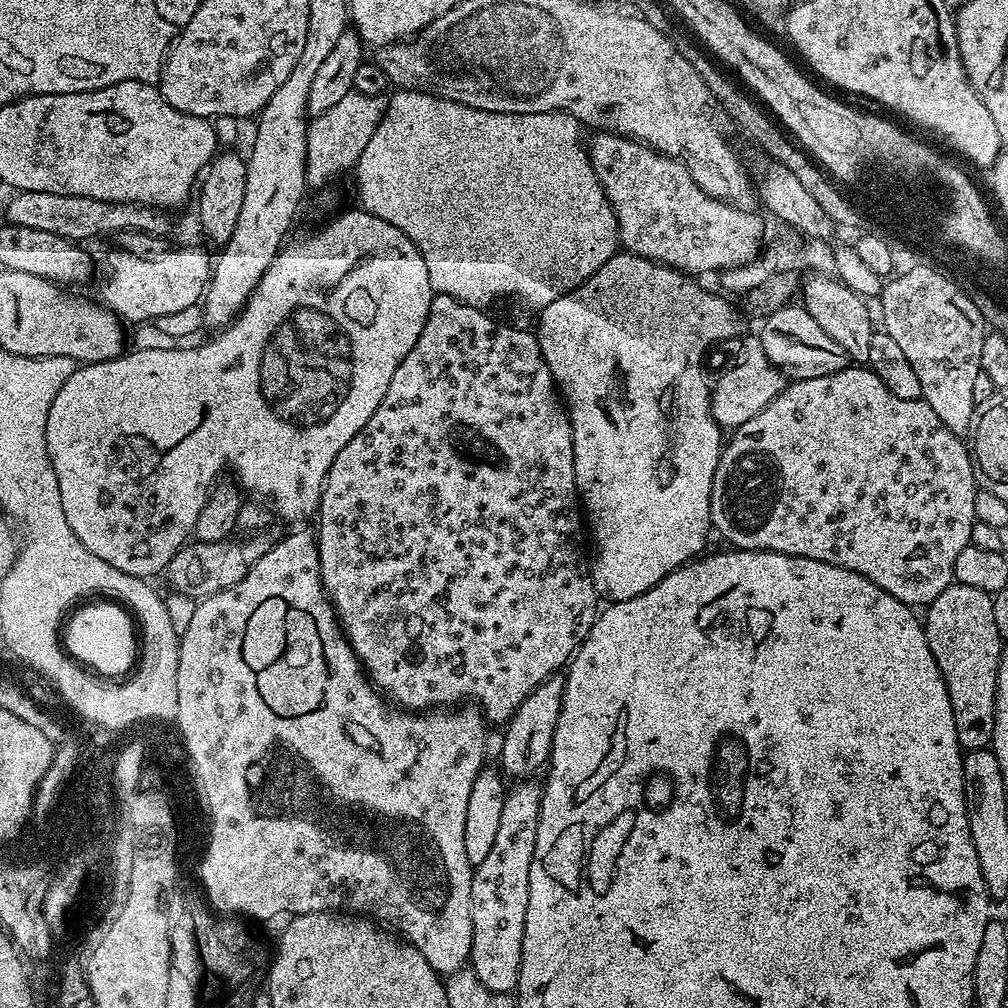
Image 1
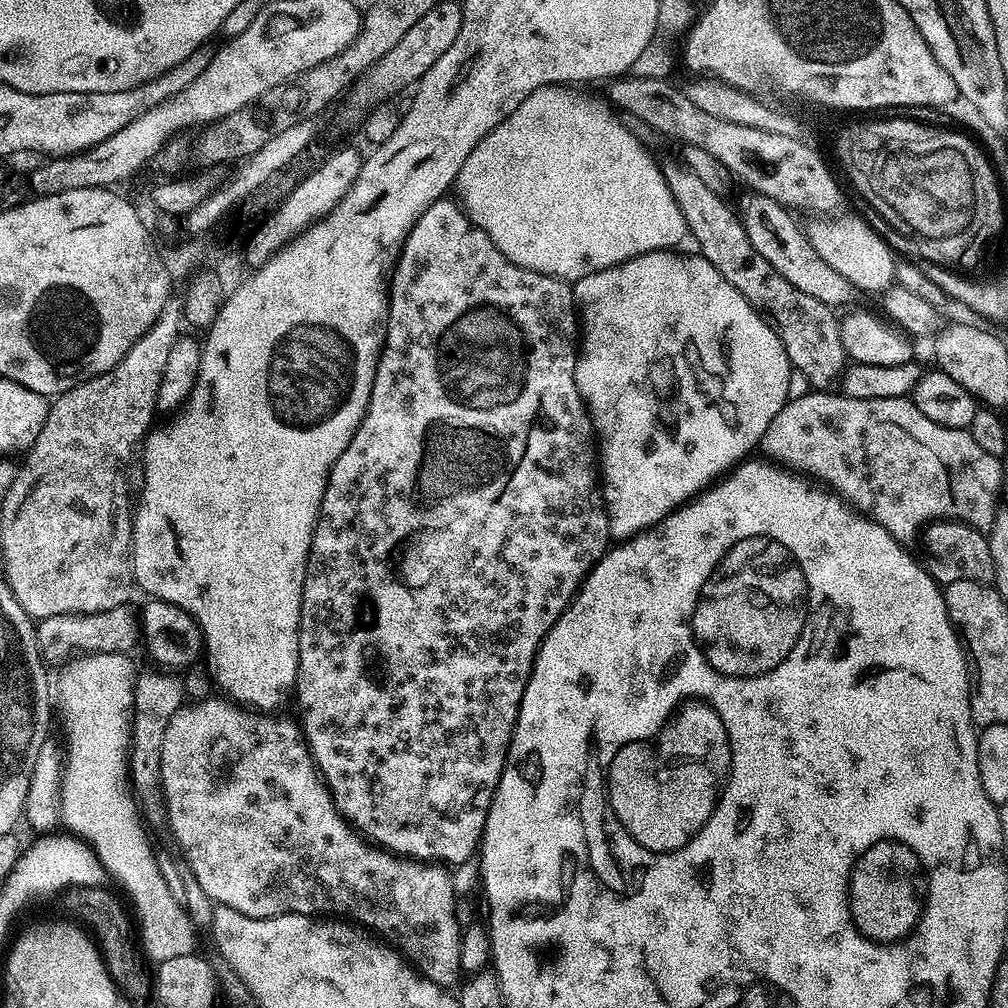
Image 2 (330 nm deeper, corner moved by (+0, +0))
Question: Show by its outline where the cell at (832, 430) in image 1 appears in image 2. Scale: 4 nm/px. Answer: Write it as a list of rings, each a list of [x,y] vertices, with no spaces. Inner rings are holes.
[[[832,390],[805,391],[802,398],[789,400],[778,410],[759,447],[762,452],[764,448],[763,455],[769,461],[801,477],[813,476],[816,479],[813,481],[827,486],[855,511],[869,517],[901,542],[909,542],[915,536],[917,539],[925,526],[941,520],[958,520],[987,534],[990,526],[994,526],[994,514],[1001,503],[1000,483],[1004,480],[1001,457],[986,454],[974,442],[971,431],[930,422],[908,396],[850,398],[843,394],[835,396]]]

